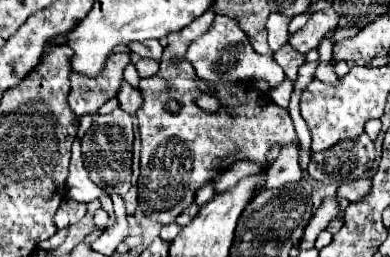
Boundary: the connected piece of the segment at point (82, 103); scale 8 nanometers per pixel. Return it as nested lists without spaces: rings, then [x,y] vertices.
[[[112,54],[108,56],[106,68],[96,78],[80,76],[78,72],[70,74],[72,90],[68,96],[68,104],[72,112],[80,118],[84,114],[94,114],[108,100],[114,98],[122,84],[122,72],[130,62],[128,54]]]

